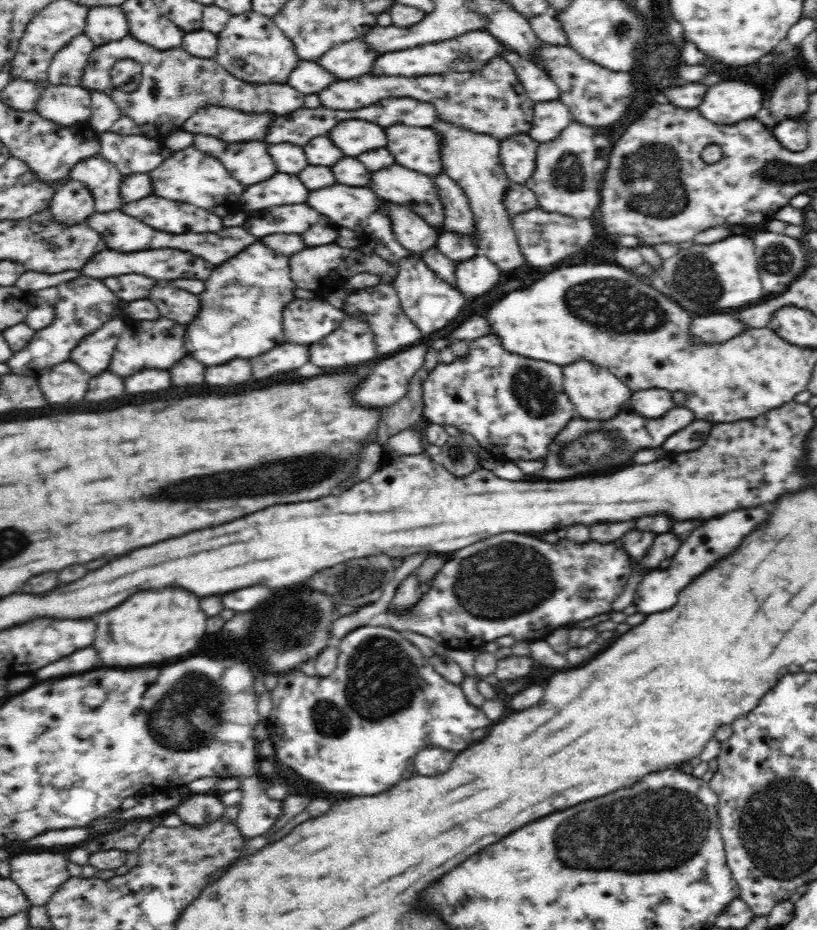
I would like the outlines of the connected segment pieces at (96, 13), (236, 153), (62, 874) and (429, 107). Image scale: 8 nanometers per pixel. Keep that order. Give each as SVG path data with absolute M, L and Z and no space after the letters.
M121 5L94 6L88 11L83 32L95 46L129 36L129 26Z
M194 135L194 148L218 158L230 176L240 184L256 184L276 174L276 166L264 142L224 142L218 138Z
M22 854L10 860L10 878L24 890L32 905L45 905L69 878L68 860L62 854Z
M410 97L386 98L376 102L374 106L362 108L358 118L376 122L378 126L392 126L392 124L408 124L408 126L431 127L436 119L436 107L432 103L418 101Z

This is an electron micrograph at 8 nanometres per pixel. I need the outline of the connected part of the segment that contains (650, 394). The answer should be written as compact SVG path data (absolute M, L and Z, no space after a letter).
M646 389L636 391L628 404L644 418L660 418L675 407L673 392L666 389Z

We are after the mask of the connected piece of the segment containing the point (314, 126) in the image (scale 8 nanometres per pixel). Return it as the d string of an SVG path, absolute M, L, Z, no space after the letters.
M300 108L292 114L276 116L264 140L270 144L290 142L302 146L308 144L308 140L312 140L314 136L328 134L338 122L342 122L342 116L338 116L336 110Z

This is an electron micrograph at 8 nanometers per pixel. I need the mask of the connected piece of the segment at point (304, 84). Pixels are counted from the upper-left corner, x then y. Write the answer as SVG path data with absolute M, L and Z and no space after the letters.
M300 61L289 74L288 84L303 94L318 94L334 82L334 75L316 61Z

